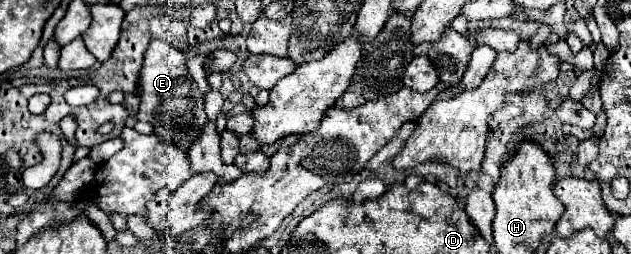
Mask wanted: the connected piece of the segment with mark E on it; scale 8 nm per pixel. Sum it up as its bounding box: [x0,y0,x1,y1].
[136,38,208,150]

